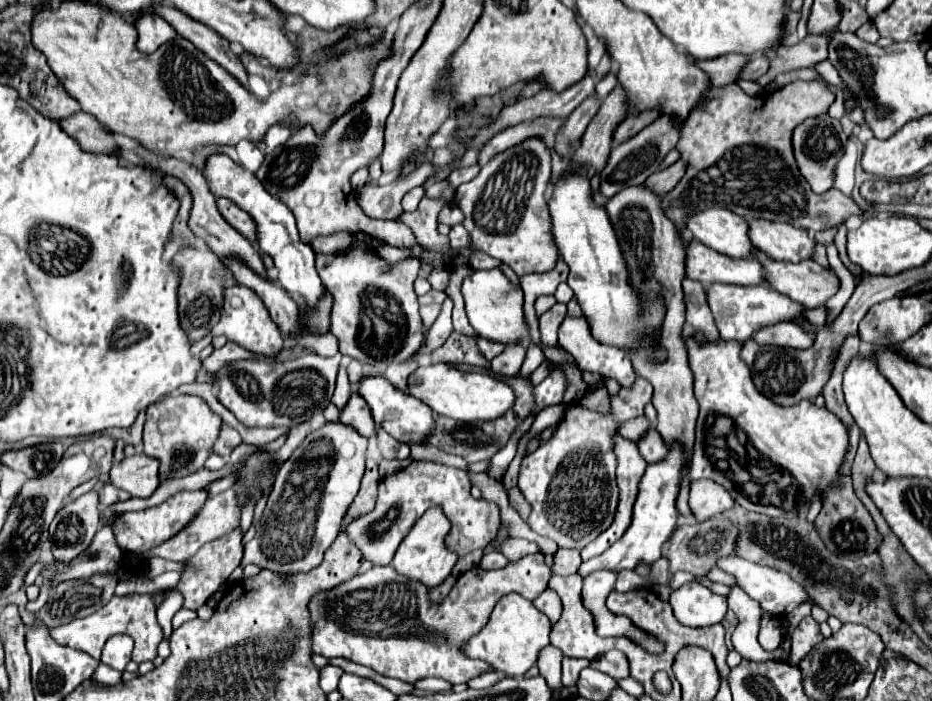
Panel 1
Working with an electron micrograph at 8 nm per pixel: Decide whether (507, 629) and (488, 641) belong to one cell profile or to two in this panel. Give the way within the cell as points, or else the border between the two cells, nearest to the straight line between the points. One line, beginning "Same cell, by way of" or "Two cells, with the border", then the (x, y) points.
Same cell, by way of (499, 637)

